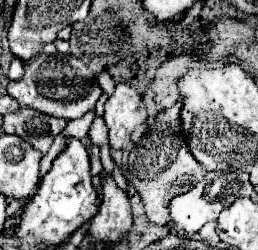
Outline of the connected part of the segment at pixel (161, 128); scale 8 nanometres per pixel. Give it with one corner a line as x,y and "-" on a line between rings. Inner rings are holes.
181,102
159,112
153,120
149,120
143,138
135,144
135,148
129,154
127,178
135,186
135,190
139,192
147,218
159,226
169,224
169,214
167,214
169,200
173,196
193,188
207,174
205,170
199,168
195,158
189,154
185,136
181,134
179,110
181,110

